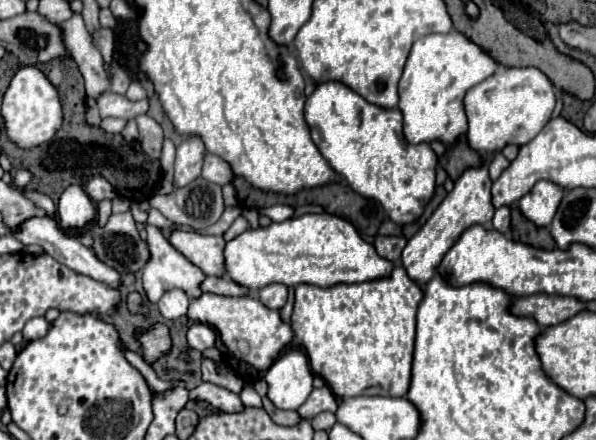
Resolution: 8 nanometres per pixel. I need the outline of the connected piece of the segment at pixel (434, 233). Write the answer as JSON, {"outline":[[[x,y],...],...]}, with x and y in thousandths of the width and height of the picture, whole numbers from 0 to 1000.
{"outline":[[[819,364],[805,382],[785,382],[765,409],[762,432],[755,441],[748,441],[748,450],[725,482],[725,491],[715,500],[715,509],[691,541],[685,541],[685,550],[674,568],[674,600],[678,600],[688,636],[695,636],[701,645],[718,641],[732,623],[732,609],[738,605],[748,573],[765,555],[765,545],[775,536],[775,527],[782,518],[789,518],[795,509],[822,514],[822,500],[832,477],[826,468],[822,427],[826,427],[826,409],[819,400]]]}

